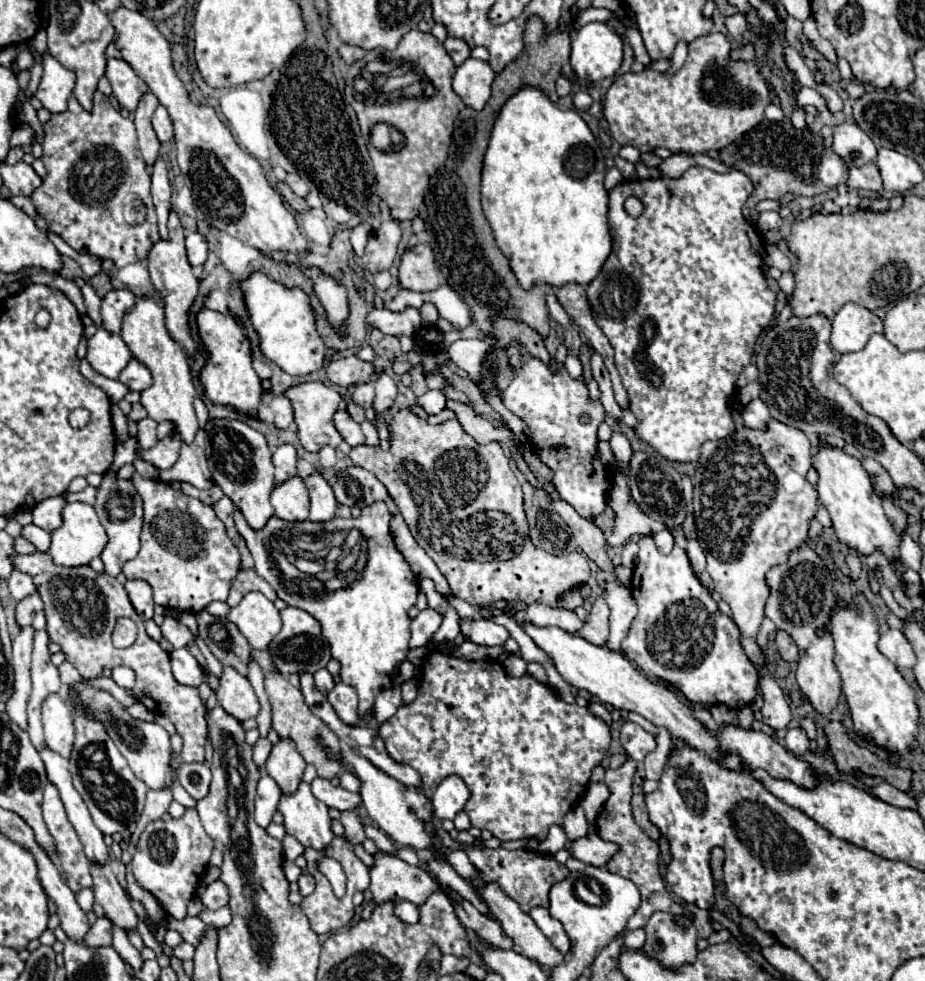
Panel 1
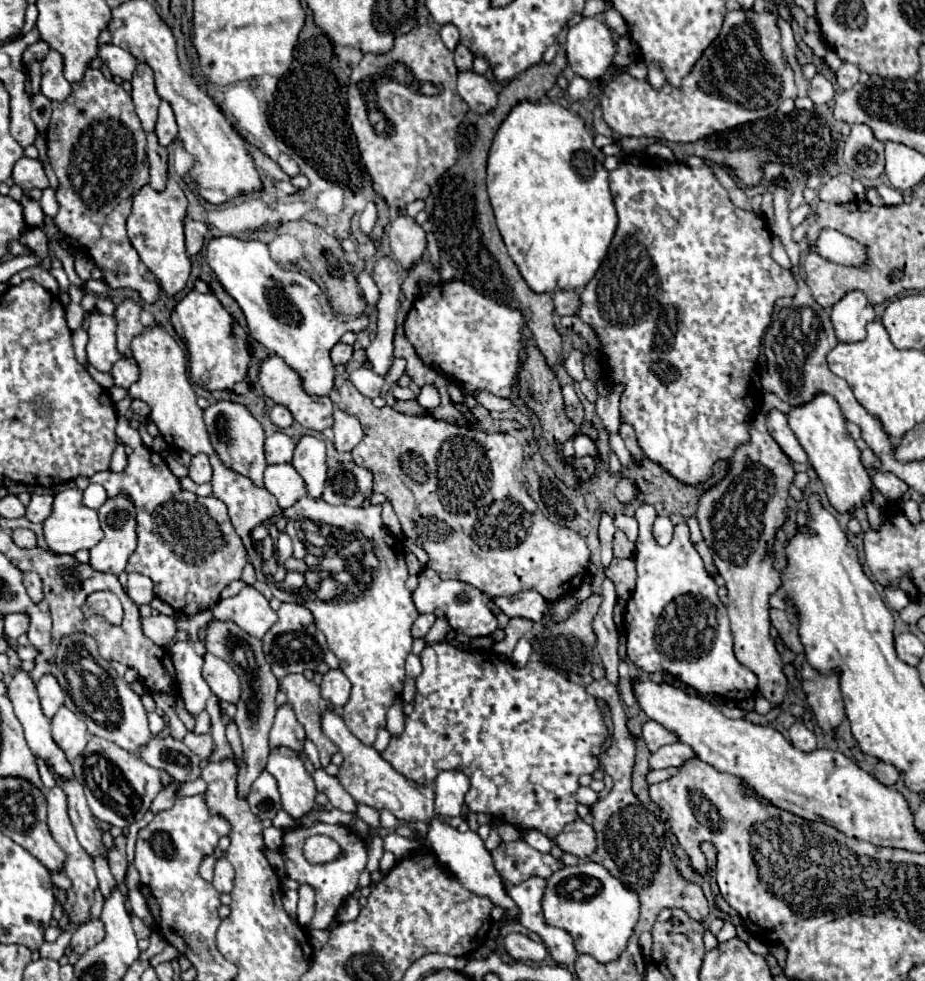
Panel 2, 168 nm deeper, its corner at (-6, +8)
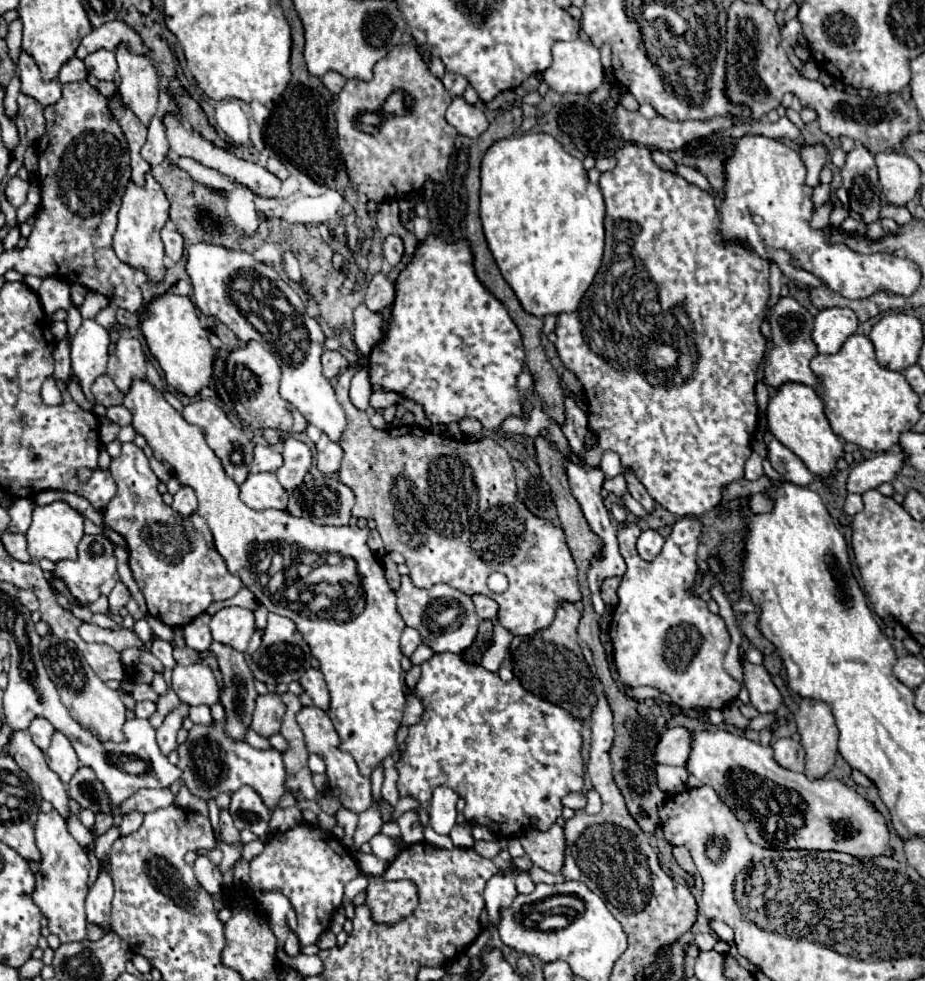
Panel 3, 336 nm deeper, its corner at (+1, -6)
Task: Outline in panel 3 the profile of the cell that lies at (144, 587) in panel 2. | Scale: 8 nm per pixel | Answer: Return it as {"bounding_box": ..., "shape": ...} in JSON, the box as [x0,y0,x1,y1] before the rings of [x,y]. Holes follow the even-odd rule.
{"bounding_box":[107,581,129,615],"shape":[[[117,581],[107,599],[109,599],[109,611],[111,611],[113,615],[117,615],[119,609],[125,607],[125,603],[129,601],[129,589],[127,589],[121,581]]]}

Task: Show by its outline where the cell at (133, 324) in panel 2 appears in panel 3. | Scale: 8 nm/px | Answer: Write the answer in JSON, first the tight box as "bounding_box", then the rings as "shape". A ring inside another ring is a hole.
{"bounding_box":[107,337,145,393],"shape":[[[121,337],[117,341],[115,355],[109,357],[107,375],[123,393],[127,393],[135,379],[145,379],[145,365],[139,341],[133,337]]]}

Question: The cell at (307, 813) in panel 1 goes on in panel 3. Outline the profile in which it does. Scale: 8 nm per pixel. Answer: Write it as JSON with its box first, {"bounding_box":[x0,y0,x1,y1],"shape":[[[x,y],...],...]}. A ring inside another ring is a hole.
{"bounding_box":[177,721,285,809],"shape":[[[215,721],[211,725],[193,725],[185,743],[177,747],[177,767],[181,769],[181,781],[191,791],[191,795],[209,801],[221,793],[233,793],[243,785],[255,789],[269,809],[275,809],[279,797],[285,793],[285,767],[281,753],[277,749],[255,749],[245,741],[229,739],[225,731],[225,721]]]}

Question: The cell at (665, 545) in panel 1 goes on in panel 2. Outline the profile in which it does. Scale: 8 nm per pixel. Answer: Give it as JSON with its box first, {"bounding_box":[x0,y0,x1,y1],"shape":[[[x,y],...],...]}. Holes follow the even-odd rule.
{"bounding_box":[654,517,674,545],"shape":[[[656,517],[654,523],[654,539],[660,545],[668,545],[672,541],[672,533],[674,533],[674,525],[668,517]]]}

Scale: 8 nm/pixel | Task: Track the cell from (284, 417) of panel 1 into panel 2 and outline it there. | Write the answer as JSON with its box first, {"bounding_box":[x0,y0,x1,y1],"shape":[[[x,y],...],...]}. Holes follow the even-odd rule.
{"bounding_box":[270,405,294,429],"shape":[[[274,405],[274,407],[270,409],[270,419],[272,419],[272,423],[274,423],[276,427],[280,427],[280,429],[286,429],[286,427],[290,427],[290,425],[294,423],[292,413],[288,413],[288,409],[284,409],[284,405]]]}

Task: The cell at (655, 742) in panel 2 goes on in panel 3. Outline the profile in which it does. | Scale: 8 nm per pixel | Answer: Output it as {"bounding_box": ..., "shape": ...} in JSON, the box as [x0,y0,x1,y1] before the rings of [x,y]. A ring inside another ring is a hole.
{"bounding_box":[655,727,693,765],"shape":[[[685,727],[667,729],[655,747],[655,761],[663,765],[685,765],[689,759],[693,733]]]}

